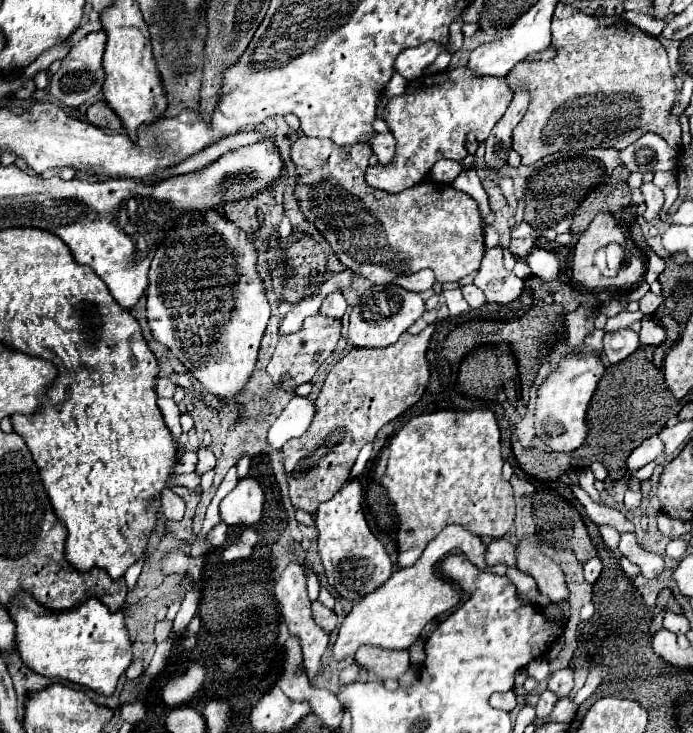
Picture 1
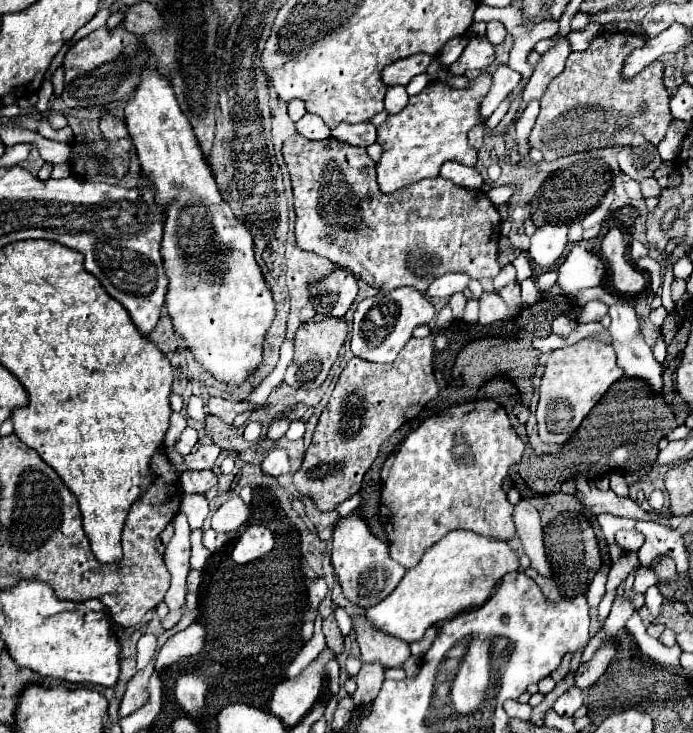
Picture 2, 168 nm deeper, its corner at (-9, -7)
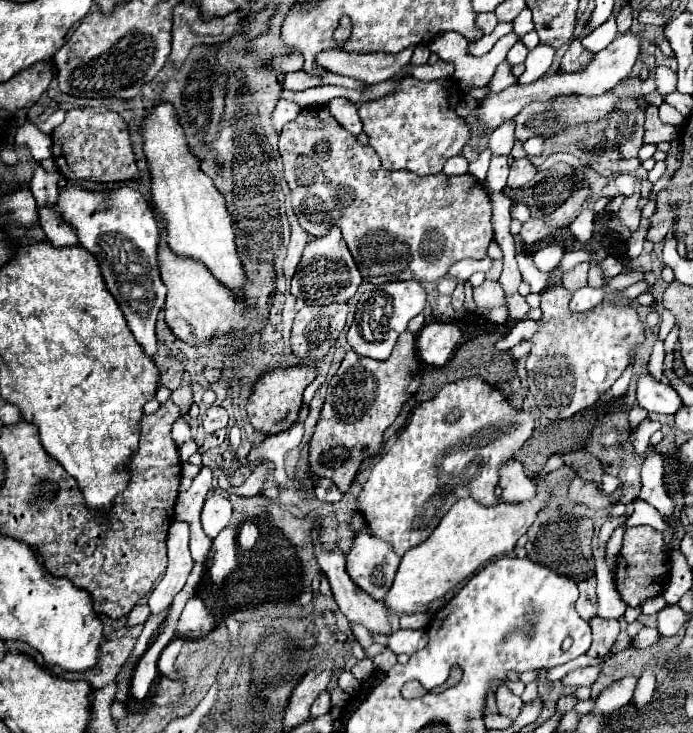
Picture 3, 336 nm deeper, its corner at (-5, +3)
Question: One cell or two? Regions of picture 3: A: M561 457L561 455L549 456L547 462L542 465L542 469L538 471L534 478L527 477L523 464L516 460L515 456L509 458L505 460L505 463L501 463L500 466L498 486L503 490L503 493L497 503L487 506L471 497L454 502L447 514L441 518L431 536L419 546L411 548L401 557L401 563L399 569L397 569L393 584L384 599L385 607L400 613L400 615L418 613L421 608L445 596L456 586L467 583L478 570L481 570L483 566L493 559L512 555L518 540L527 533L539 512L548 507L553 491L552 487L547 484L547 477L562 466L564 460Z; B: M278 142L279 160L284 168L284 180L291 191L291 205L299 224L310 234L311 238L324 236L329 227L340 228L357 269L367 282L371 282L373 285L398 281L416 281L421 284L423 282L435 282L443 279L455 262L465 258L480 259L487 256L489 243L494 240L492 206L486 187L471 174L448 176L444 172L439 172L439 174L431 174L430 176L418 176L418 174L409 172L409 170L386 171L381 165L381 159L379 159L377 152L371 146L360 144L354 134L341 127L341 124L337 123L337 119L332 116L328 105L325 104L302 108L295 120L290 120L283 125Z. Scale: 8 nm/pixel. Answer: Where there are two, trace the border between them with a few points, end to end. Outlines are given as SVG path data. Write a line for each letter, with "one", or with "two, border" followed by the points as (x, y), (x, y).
A: two, border (533, 478), (535, 484), (534, 493), (524, 502), (509, 502), (499, 498)
B: one

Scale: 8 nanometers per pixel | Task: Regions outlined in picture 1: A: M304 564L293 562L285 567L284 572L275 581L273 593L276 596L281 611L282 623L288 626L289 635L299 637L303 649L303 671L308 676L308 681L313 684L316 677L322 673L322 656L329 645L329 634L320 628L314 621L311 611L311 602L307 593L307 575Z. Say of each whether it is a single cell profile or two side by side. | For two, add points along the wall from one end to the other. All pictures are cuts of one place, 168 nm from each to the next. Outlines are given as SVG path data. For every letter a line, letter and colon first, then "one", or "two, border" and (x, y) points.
A: one

